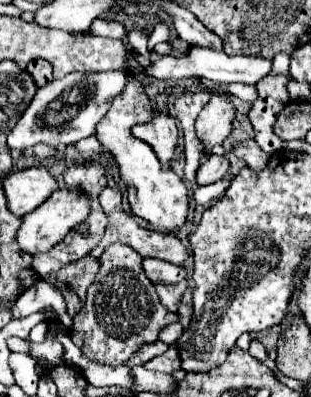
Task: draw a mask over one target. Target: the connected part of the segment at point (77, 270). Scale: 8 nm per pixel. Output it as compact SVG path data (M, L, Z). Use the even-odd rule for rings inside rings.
M87 255L77 262L67 264L59 270L59 274L55 278L45 278L47 282L65 282L61 286L61 292L65 296L67 302L67 312L71 316L75 316L79 312L79 308L83 306L83 298L85 292L89 288L89 284L93 282L95 274L99 271L99 260Z

